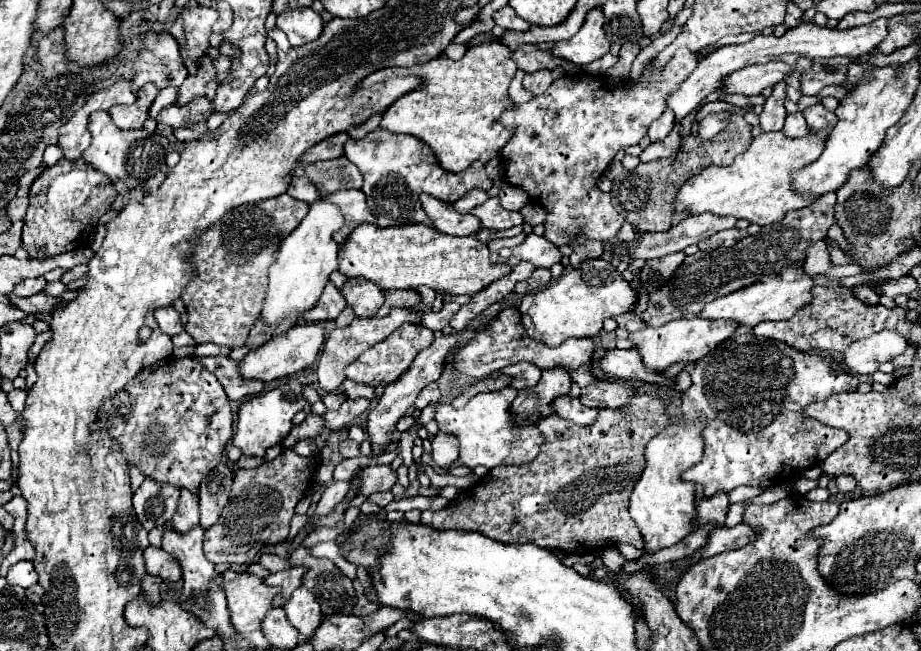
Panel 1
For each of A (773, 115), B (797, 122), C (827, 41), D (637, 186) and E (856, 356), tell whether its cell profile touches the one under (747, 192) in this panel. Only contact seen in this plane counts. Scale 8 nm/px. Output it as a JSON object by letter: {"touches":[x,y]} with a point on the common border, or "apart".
{"A":{"touches":[772,131]},"B":{"touches":[794,137]},"C":"apart","D":{"touches":[704,168]},"E":"apart"}

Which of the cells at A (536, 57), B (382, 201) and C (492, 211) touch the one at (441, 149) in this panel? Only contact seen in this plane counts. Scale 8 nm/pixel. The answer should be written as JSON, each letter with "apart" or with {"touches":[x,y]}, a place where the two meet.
{"A":{"touches":[512,59]},"B":{"touches":[431,150]},"C":"apart"}

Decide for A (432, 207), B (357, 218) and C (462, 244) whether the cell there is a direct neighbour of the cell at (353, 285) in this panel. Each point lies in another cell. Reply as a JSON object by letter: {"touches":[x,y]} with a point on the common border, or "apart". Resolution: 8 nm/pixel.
{"A":"apart","B":"apart","C":{"touches":[368,281]}}

